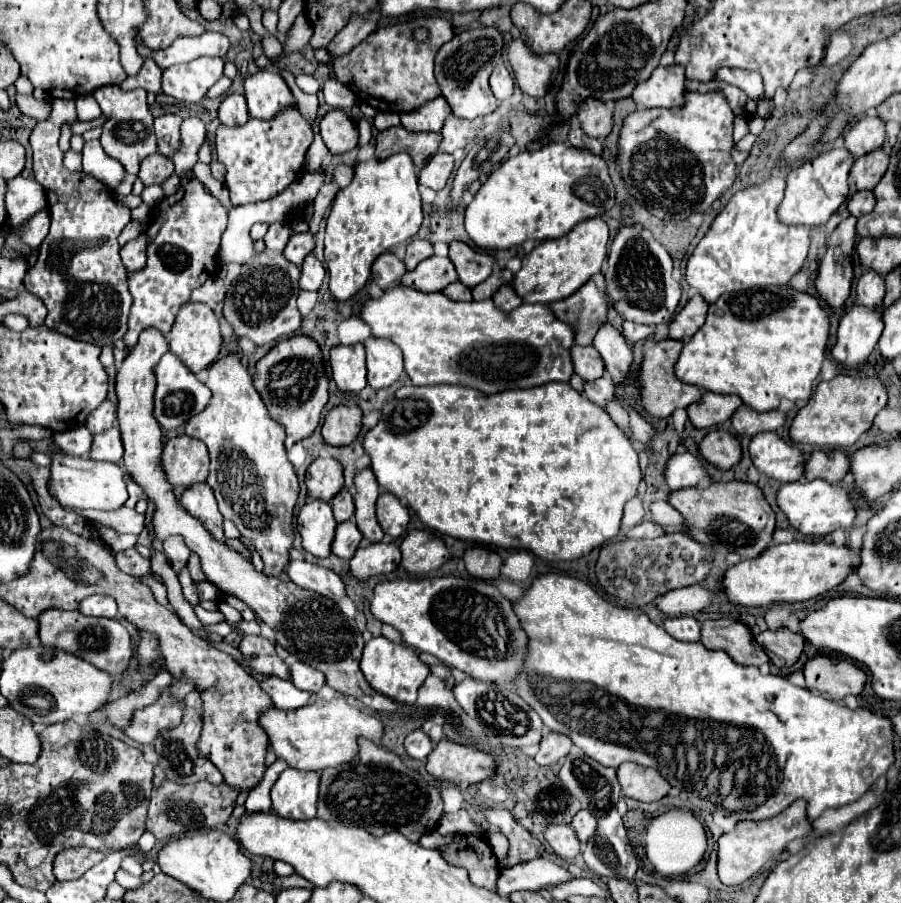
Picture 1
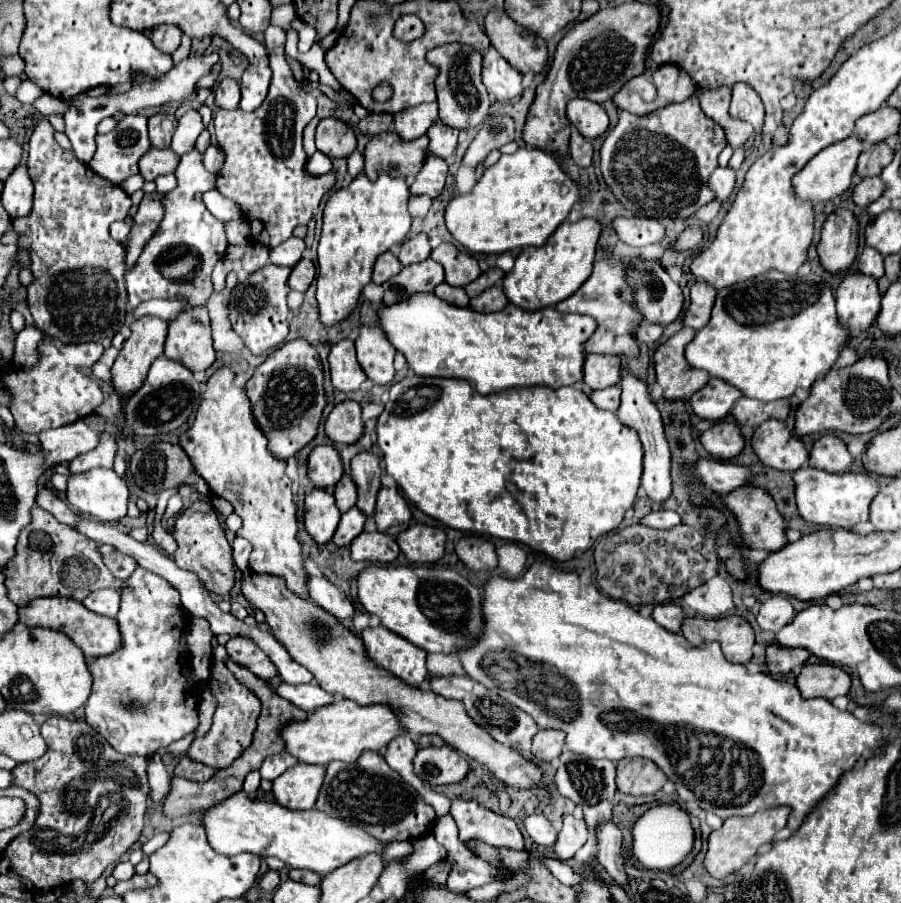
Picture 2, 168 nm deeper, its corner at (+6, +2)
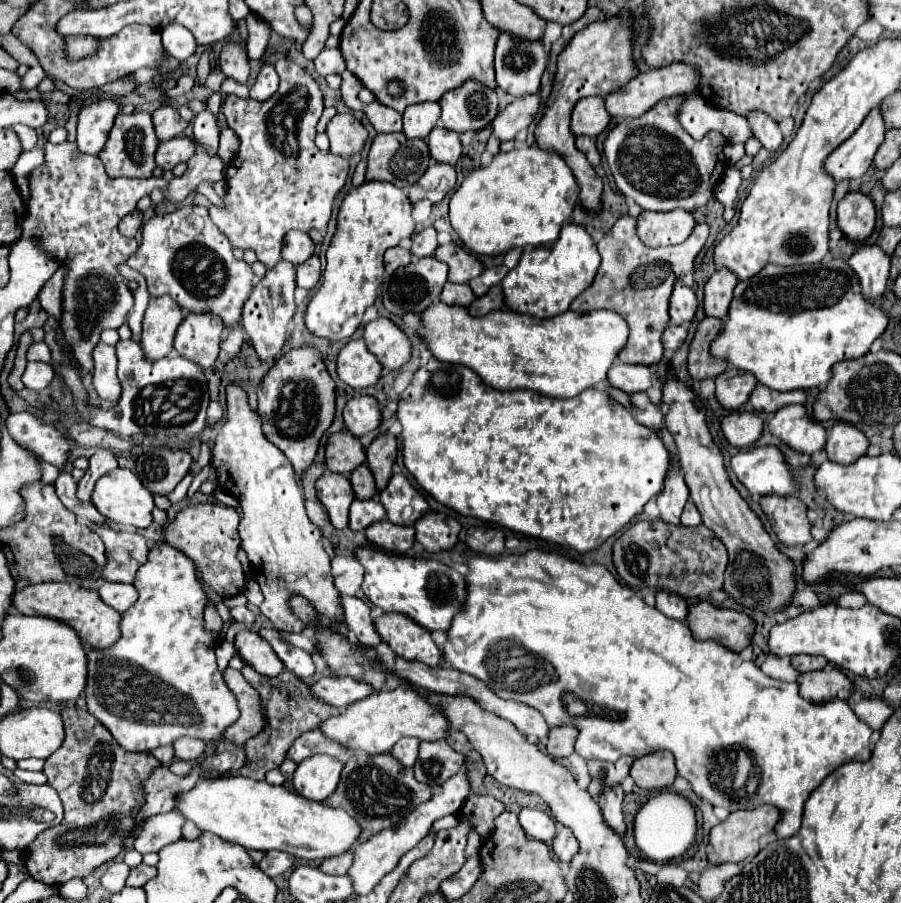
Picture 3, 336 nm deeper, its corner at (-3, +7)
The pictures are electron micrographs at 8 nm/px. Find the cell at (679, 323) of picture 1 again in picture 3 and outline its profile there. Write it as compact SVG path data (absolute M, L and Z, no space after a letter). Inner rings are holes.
M719 268L709 282L705 284L705 314L713 318L725 318L729 310L729 302L733 298L733 288L737 284L737 276L725 268Z

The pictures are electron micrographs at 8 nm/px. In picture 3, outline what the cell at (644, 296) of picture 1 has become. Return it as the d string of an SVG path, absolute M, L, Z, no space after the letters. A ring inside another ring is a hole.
M681 280L675 282L673 292L671 292L671 302L669 302L669 316L673 324L685 324L691 322L697 310L697 298L695 292L685 286Z

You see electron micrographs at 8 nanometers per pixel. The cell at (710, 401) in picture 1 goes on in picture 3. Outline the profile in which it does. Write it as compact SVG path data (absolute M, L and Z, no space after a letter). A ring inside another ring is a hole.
M729 368L715 378L715 384L717 384L717 390L715 390L717 402L725 410L737 410L741 404L747 402L749 394L757 386L757 380L753 374L747 374L737 368Z

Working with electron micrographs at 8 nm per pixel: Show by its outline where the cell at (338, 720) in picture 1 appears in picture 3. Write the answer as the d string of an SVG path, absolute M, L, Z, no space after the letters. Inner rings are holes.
M399 684L395 690L375 690L369 694L369 698L353 702L341 714L329 718L327 722L321 722L319 730L323 730L325 738L347 746L347 750L351 752L361 750L367 754L383 754L389 752L395 742L405 736L413 736L419 740L441 740L445 738L449 724L443 718L441 710L421 698L411 684Z

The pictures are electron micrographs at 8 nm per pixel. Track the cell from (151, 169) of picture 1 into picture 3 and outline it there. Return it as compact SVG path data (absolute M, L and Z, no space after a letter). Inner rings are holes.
M177 136L169 142L159 142L155 162L163 170L171 170L179 162L187 162L195 154L195 142L189 136Z

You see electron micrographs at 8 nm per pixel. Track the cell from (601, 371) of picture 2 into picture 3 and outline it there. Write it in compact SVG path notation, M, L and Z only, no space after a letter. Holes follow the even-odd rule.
M613 364L607 372L607 382L627 394L641 392L651 388L657 382L657 374L649 366L627 366L627 364Z

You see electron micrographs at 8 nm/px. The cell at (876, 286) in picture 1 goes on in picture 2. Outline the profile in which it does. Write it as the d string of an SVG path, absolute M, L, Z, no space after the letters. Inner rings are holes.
M864 247L858 259L858 271L866 275L874 275L876 279L884 275L884 255L872 247Z

